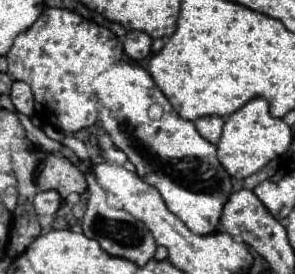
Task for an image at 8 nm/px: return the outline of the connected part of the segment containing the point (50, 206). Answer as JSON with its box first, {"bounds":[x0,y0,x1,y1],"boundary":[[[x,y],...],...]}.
{"bounds":[34,190,64,216],"boundary":[[[46,190],[46,192],[40,192],[36,194],[34,198],[34,208],[40,216],[46,216],[46,214],[56,214],[58,208],[64,204],[62,196],[56,192],[56,190]]]}

